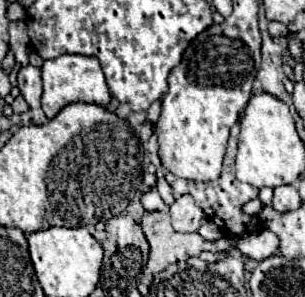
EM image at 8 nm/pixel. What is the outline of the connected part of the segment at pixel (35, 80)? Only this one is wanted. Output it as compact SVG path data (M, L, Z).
M23 66L17 74L17 88L27 100L29 108L39 108L41 96L41 70L35 66Z

